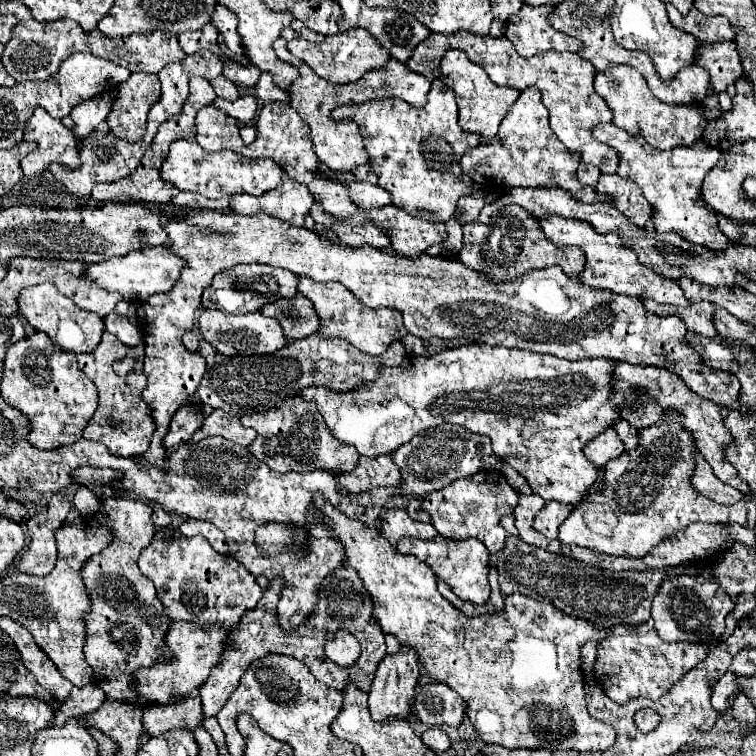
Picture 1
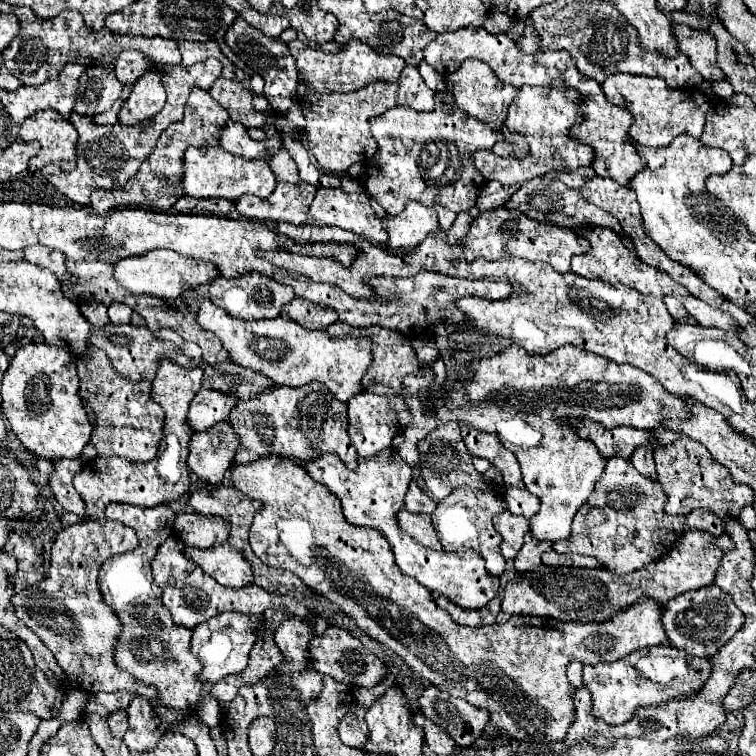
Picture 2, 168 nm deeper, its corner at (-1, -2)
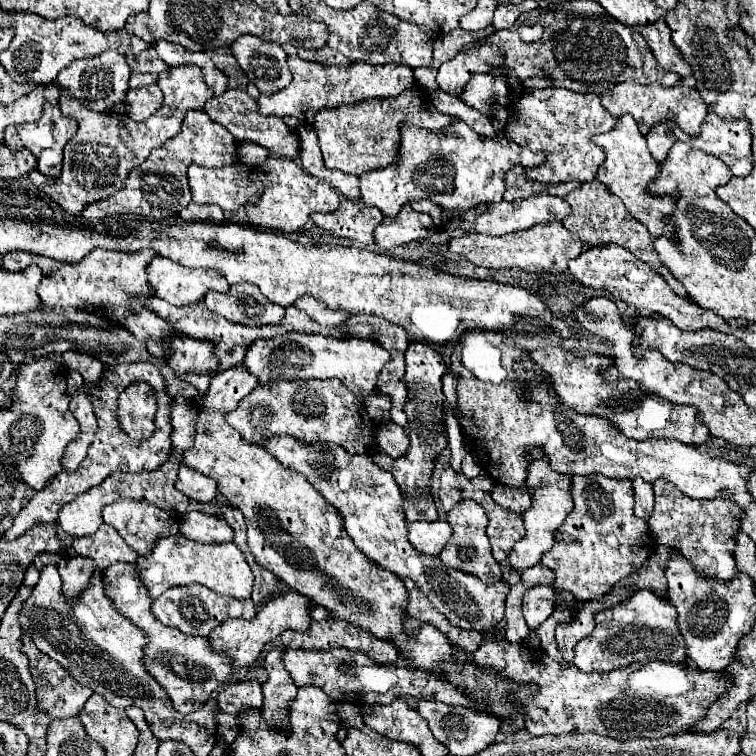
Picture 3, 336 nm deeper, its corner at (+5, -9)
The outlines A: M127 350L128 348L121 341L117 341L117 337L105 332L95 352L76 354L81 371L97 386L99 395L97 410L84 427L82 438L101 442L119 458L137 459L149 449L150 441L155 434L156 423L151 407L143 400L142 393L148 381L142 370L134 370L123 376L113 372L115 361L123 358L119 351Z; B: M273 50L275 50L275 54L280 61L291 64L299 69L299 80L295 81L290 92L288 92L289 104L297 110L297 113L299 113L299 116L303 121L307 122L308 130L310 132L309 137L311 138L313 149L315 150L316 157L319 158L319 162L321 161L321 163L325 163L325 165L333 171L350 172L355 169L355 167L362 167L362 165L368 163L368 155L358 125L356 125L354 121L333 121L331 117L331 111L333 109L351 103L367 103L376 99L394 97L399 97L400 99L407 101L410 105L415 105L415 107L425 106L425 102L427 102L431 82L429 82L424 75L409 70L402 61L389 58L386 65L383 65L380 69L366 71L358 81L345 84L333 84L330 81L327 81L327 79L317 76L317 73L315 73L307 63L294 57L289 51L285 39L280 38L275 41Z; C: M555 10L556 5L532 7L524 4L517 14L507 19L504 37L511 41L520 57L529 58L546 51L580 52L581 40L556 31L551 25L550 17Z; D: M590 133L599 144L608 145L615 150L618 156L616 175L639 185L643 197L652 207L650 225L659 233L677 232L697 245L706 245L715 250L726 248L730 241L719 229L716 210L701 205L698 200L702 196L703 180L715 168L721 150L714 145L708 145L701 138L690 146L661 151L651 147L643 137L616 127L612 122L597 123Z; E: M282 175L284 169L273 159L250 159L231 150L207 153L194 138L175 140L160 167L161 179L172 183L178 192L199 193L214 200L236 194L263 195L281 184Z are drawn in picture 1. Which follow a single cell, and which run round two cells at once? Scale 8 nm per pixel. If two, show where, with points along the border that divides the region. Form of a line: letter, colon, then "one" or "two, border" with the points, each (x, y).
A: one
B: one
C: one
D: one
E: one

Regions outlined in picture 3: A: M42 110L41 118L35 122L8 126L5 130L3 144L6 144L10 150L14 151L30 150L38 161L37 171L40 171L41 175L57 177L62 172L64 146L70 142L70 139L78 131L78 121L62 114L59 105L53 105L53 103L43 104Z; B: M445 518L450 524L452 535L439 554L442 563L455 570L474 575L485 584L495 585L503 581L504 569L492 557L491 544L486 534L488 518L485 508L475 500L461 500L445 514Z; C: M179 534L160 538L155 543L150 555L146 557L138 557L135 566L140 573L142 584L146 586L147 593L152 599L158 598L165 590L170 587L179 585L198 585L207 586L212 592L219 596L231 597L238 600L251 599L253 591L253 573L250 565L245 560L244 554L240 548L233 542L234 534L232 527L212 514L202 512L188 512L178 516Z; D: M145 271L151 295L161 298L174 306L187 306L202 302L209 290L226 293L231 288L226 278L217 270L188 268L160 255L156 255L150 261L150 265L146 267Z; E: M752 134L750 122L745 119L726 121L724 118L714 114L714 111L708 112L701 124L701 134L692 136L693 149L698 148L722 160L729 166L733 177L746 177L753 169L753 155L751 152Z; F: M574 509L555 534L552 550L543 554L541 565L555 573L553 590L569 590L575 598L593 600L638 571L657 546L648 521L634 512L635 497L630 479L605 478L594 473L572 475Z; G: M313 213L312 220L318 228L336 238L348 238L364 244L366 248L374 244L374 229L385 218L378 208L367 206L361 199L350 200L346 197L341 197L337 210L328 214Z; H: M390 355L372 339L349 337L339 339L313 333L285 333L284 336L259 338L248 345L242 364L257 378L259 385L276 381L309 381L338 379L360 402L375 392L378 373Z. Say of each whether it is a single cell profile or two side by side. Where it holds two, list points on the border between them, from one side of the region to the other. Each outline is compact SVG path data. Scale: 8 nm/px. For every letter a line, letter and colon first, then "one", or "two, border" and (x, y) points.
A: one
B: one
C: two, border (179, 534), (181, 533), (188, 539), (202, 543), (232, 541)
D: one
E: one
F: one
G: one
H: one

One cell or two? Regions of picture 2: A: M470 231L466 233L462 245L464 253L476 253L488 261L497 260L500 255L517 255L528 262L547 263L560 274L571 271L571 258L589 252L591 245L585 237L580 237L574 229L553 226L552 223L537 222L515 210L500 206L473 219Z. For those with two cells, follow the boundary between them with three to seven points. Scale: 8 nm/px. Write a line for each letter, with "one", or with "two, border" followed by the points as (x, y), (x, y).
A: one

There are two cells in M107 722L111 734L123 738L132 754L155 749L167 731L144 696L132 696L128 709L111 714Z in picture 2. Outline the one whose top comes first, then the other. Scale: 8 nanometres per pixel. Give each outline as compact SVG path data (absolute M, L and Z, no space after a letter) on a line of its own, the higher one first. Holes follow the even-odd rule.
M132 696L126 714L129 727L123 735L123 741L131 753L138 754L155 749L167 729L155 715L150 702L144 696Z
M118 710L115 714L111 714L107 719L111 734L118 738L123 738L123 735L128 731L128 715L125 710Z

